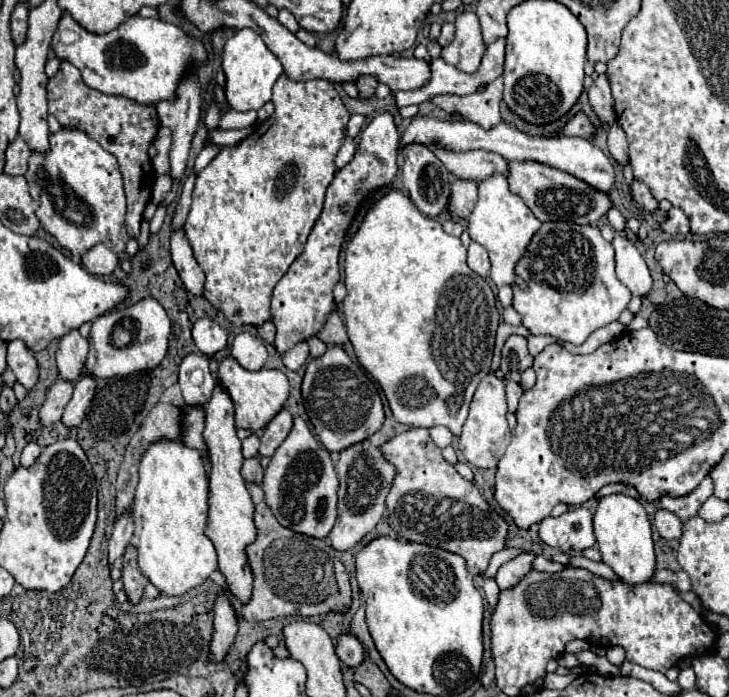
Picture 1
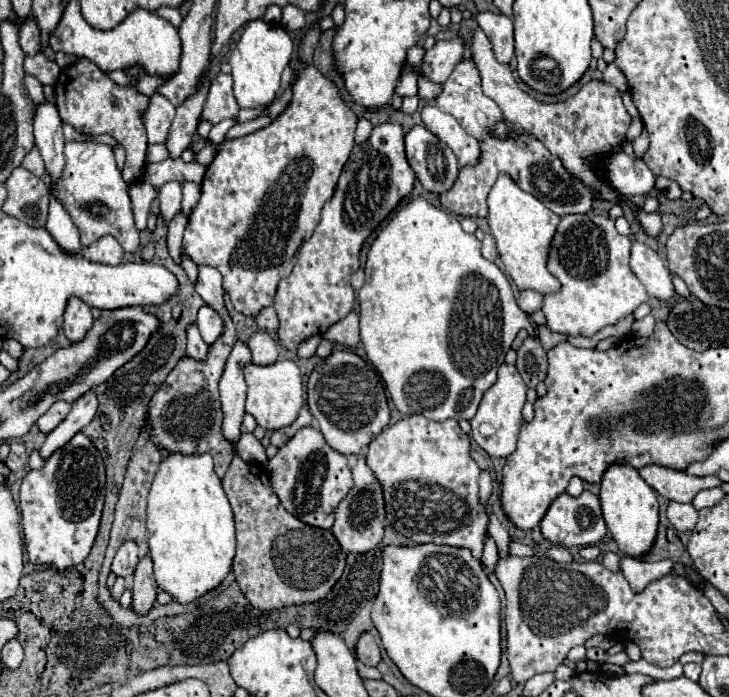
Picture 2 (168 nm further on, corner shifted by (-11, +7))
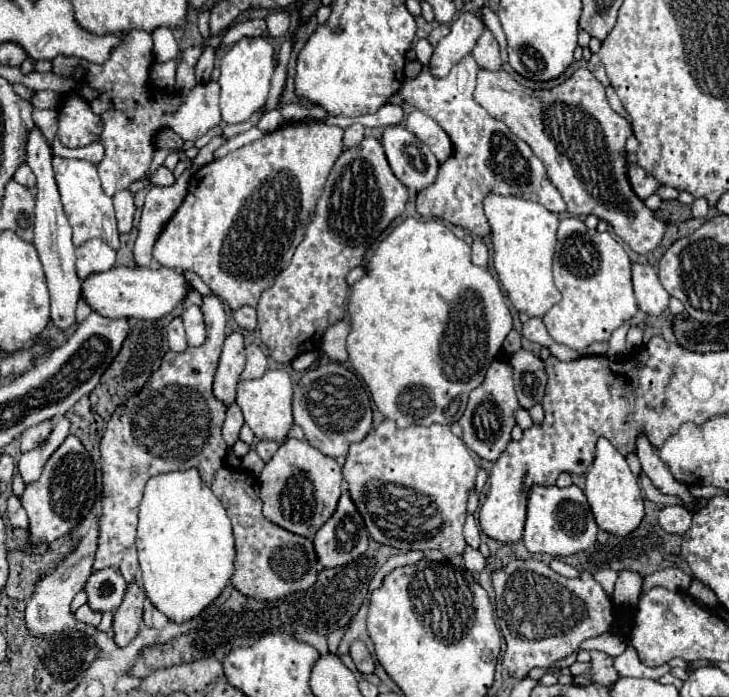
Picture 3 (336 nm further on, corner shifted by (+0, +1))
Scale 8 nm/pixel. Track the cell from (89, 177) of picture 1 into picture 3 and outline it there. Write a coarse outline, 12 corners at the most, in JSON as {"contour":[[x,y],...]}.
{"contour":[[54,156],[74,246],[118,250],[112,198],[96,166]]}

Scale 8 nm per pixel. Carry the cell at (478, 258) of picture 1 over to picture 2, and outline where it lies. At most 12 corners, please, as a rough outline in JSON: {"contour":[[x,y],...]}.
{"contour":[[491,234],[483,238],[483,256],[489,262],[497,260],[495,238]]}

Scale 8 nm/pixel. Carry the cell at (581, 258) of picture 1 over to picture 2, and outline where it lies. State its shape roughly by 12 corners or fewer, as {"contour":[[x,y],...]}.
{"contour":[[563,216],[543,296],[553,332],[593,336],[649,294],[609,216]]}

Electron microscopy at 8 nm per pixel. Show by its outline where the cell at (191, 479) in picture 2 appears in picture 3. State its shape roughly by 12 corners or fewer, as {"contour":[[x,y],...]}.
{"contour":[[194,468],[148,480],[136,544],[178,624],[234,574],[230,518]]}

